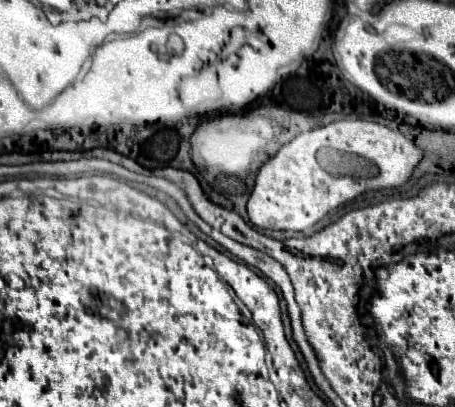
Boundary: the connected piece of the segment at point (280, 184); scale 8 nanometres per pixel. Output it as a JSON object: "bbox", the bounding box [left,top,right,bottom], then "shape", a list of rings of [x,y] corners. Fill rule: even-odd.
{"bbox":[248,120,424,232],"shape":[[[364,120],[332,122],[328,126],[314,128],[310,132],[296,136],[292,142],[282,146],[274,158],[262,164],[256,176],[252,196],[248,200],[248,216],[252,224],[258,228],[304,232],[306,228],[312,228],[318,220],[322,220],[326,212],[330,212],[332,208],[348,200],[354,200],[356,196],[368,190],[398,188],[406,184],[422,158],[424,158],[422,150],[412,140],[382,124],[364,122]],[[320,148],[334,148],[348,154],[364,156],[378,164],[380,176],[370,180],[352,178],[352,176],[340,176],[340,178],[330,176],[316,162],[316,152]]]}

